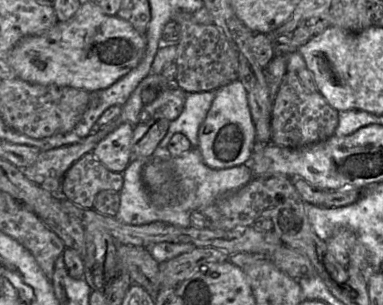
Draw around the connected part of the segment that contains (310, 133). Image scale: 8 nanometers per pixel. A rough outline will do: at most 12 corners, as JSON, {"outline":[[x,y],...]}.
{"outline":[[287,72],[272,106],[271,142],[335,136],[339,111]]}

